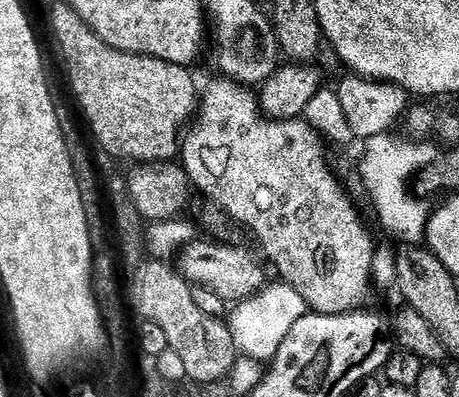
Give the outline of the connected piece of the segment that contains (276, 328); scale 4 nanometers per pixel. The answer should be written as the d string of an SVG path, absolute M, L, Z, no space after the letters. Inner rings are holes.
M281 280L274 282L274 284L265 285L247 300L239 301L233 307L235 309L230 316L226 318L236 351L243 357L248 356L263 362L271 361L281 348L282 342L285 341L294 323L309 313L307 302L293 287Z

